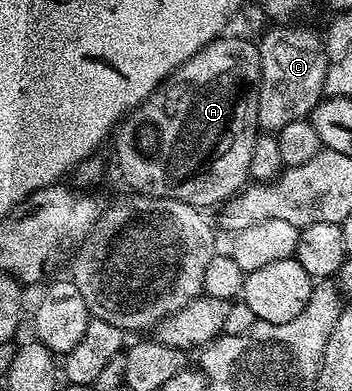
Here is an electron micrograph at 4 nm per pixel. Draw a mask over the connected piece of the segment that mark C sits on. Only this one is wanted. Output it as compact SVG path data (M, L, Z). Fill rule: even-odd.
M275 24L259 39L259 63L263 78L259 82L259 111L257 120L260 131L278 132L287 124L306 119L324 97L323 85L327 75L327 51L322 37L299 26L303 24Z

